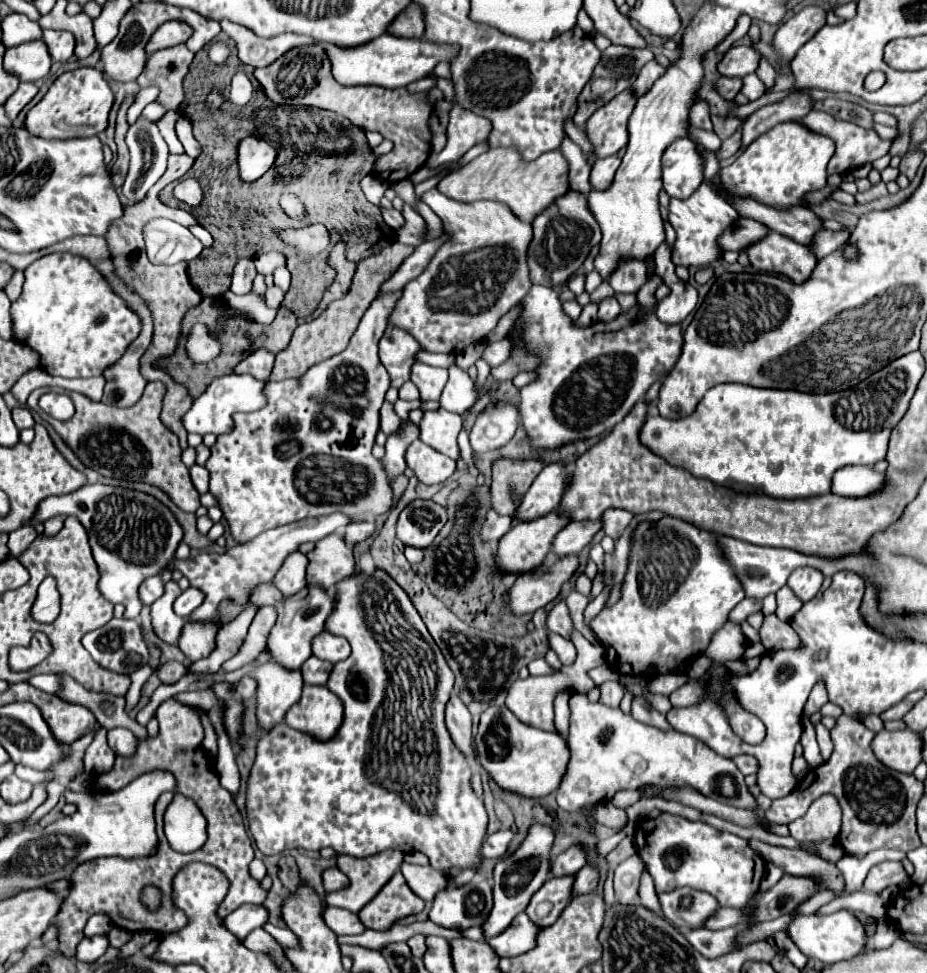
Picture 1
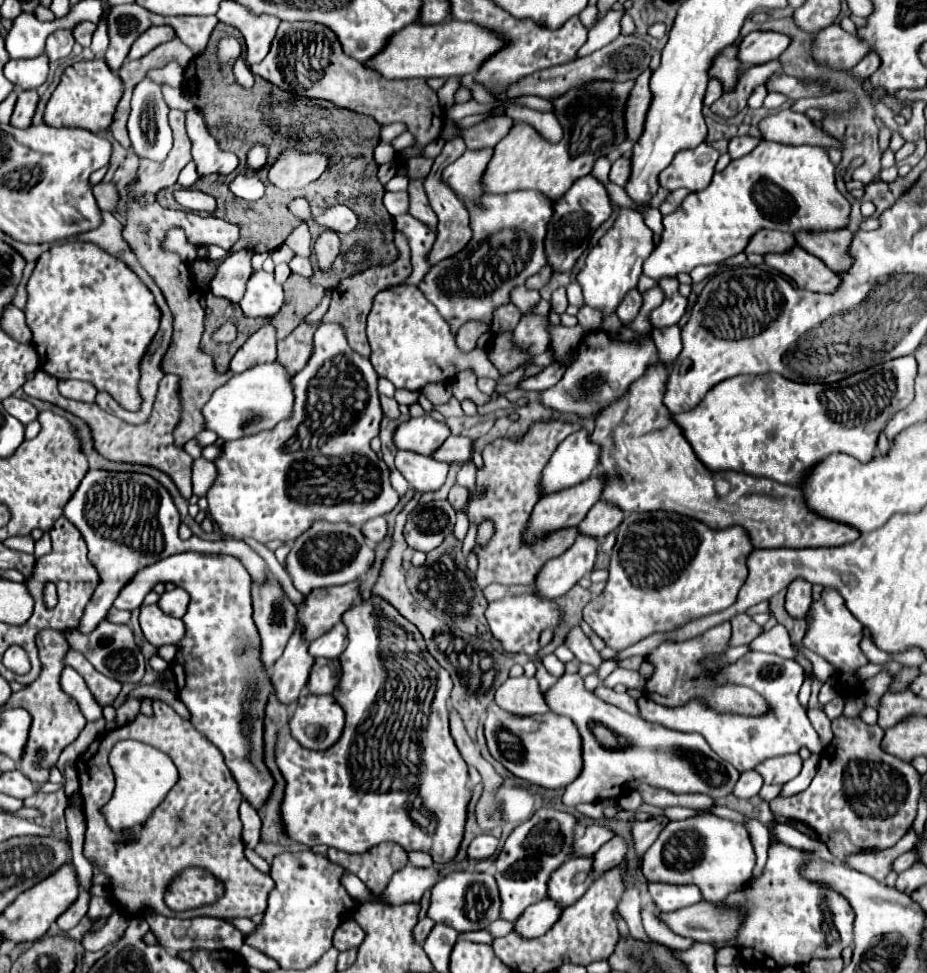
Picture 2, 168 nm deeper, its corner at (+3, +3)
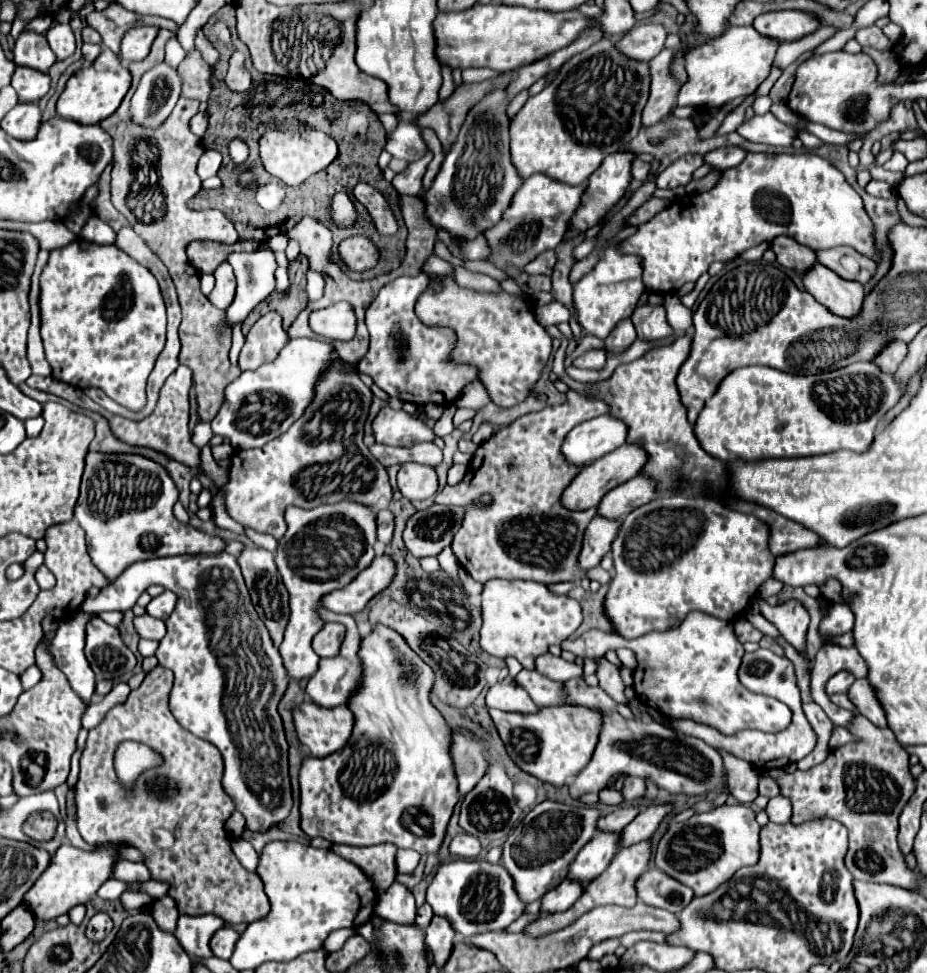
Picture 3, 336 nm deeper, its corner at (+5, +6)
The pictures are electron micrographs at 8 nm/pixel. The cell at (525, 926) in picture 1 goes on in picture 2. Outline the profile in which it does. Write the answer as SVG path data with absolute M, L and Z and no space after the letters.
M543 898L541 902L535 902L521 914L521 918L515 924L515 932L523 938L537 938L549 932L549 928L559 920L563 908L553 902L553 898Z

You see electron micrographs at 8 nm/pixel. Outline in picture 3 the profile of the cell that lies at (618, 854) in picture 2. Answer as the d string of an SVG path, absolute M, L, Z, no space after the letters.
M655 805L645 811L641 811L621 833L619 833L619 849L621 847L631 847L633 843L645 841L651 837L651 833L657 829L659 821L669 815L671 807L669 805Z

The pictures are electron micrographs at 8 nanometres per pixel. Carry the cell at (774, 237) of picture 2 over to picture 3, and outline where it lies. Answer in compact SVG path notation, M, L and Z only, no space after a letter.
M779 235L775 239L769 241L769 249L777 255L777 263L793 269L795 273L803 273L807 271L817 259L815 259L815 251L795 243L795 239L787 237L787 235Z

